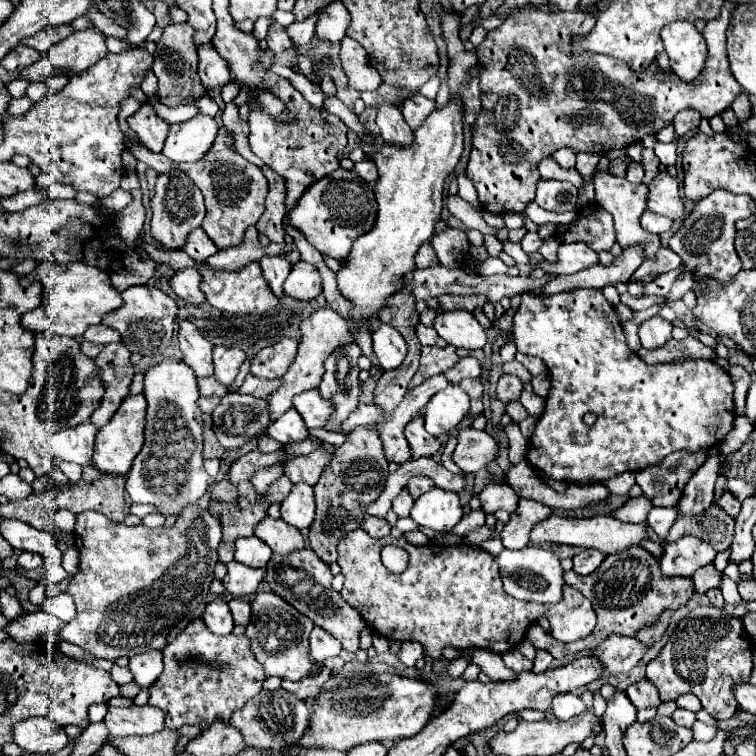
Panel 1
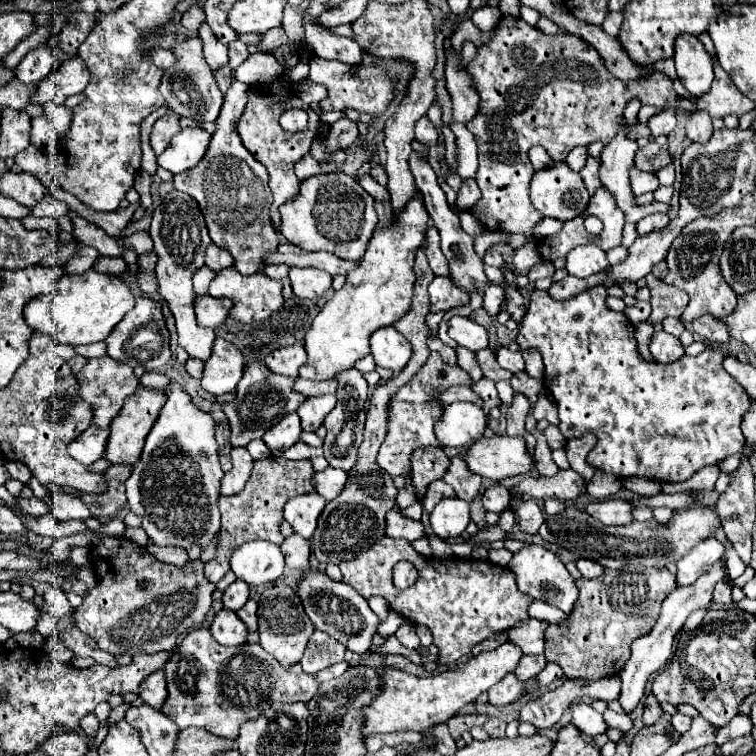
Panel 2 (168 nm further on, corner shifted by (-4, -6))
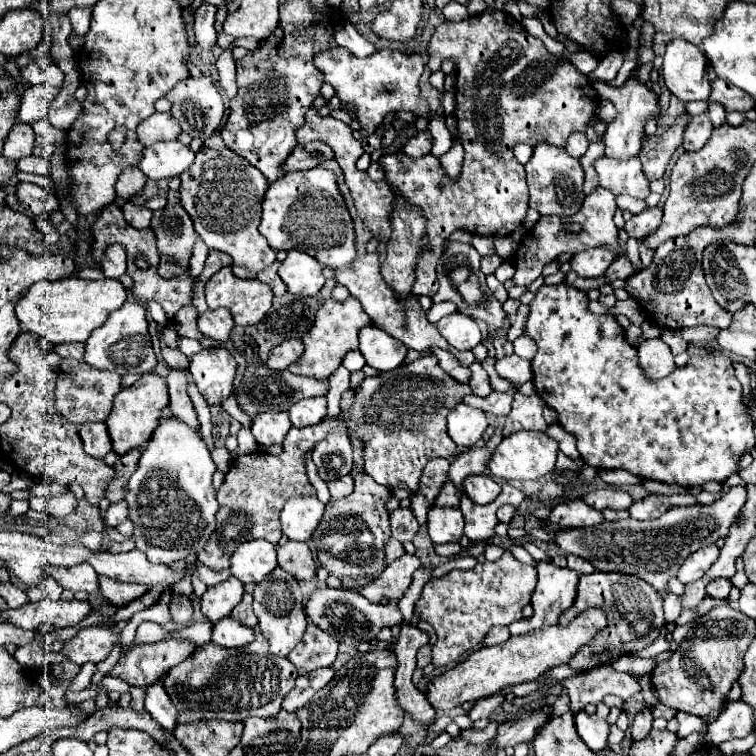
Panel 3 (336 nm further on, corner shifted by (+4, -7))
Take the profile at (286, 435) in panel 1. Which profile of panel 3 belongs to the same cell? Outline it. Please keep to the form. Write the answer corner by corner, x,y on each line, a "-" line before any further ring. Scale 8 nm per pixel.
265,412
253,418
251,432
259,444
273,446
283,442
289,428
291,428
291,420
287,412

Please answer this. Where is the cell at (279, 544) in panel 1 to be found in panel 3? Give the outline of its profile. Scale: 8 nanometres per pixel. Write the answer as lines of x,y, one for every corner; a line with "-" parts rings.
289,540
287,544
277,546
277,556
279,556
279,566
285,572
293,574
297,580
315,578
315,562
305,542

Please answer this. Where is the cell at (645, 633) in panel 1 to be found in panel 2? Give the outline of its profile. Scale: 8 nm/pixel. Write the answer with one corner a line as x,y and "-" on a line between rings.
723,559
717,561
717,565
713,565
705,575
701,575
693,585
687,585
687,587
675,587
667,599
663,601
663,609
661,609
661,615
657,619
657,625
653,627
653,631
645,637
639,637
633,645
631,645
631,657
629,661
625,663
623,671
619,673
621,677
621,697
619,697
619,703
623,705
625,711
633,711
637,707
637,703
641,701
643,693
645,693
645,685
647,685
647,679
663,669
667,665
667,659
671,657
673,653
673,639
675,635
683,629
687,617
691,615
691,611
695,611
697,607
703,607
703,605
709,605
711,599
713,599
713,587
727,579
727,569
723,565

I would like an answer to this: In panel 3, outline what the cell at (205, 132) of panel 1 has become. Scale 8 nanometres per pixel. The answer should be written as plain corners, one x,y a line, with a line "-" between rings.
179,140
157,142
143,148
143,160
139,162
139,170
151,180
173,178
183,174
193,164
193,160
195,152

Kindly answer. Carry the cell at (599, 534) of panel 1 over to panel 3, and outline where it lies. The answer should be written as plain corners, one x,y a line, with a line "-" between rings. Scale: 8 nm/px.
733,486
727,494
723,494
717,502
709,506
671,506
663,516
655,520
619,520
619,522
603,522
599,526
585,526
585,528
559,528
553,530
549,524
545,532
549,538
567,554
581,556
593,564
595,570
601,572
623,572
635,574
649,582
659,592
669,592
667,582
685,562
685,558
707,546
717,542
717,538
725,538
733,518
739,514
741,506
745,504
747,490
743,486

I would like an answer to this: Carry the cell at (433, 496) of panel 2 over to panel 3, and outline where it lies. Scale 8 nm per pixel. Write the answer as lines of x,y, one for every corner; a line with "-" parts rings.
447,480
447,482
441,486
441,490
439,490
437,498
435,498
435,504
437,504
437,506
459,506
459,498
461,498
461,494
459,494
457,488

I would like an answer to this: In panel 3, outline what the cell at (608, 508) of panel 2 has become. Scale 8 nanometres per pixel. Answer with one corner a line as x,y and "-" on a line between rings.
569,500
557,504
547,522
551,526
595,526
605,522
605,518
599,510
587,506
583,500

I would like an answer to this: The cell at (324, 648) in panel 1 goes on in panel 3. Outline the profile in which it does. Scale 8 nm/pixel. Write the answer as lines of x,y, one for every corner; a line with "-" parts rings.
309,624
303,640
295,646
295,650
287,656
287,660
291,660
295,664
299,674
307,674
315,668
333,666
335,656
337,656
337,646
339,646
339,642
333,636
329,636
325,630

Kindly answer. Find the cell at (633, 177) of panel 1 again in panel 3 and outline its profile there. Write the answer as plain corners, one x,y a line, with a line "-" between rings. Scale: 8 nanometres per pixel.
639,156
621,162
611,158
599,158
595,162
595,170
599,174
599,184
611,190
615,196
627,194
633,198
647,198
651,194
649,180
641,170

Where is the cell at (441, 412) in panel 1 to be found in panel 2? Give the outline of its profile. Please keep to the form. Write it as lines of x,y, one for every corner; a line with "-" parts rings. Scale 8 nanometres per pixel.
451,403
445,407
441,421
437,423
437,439
445,447
467,449
483,437
487,417
481,407
473,403

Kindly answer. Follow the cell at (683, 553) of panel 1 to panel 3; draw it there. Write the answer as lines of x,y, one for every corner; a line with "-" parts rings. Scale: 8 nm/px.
707,544
705,548
693,552
685,562
683,566
679,568
677,572
677,578
683,582
683,584
689,584
693,580
699,580
707,570
709,566
717,560
717,554
719,554
719,548
715,544

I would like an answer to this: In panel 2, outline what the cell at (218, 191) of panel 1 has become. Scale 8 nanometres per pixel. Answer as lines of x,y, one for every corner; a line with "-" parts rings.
233,81
229,85
229,89
225,91
223,109
215,121
217,129
211,135
207,155
199,161
197,167
175,175
173,181
175,189
191,195
199,203
213,243
221,249
227,249
235,257
235,269
241,275
261,271
261,257
265,257
265,253
273,253
273,249
277,249
281,243
281,237
273,229
269,217
273,195
267,185
267,169
251,157
237,133
237,121
247,103
247,89
249,85
241,81

